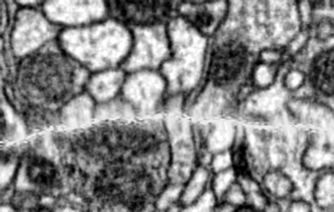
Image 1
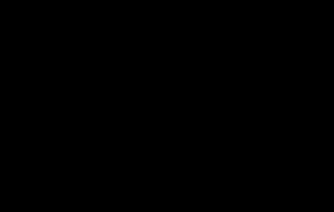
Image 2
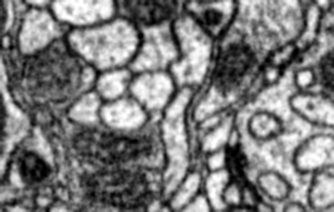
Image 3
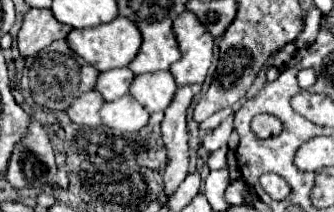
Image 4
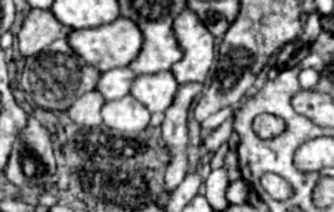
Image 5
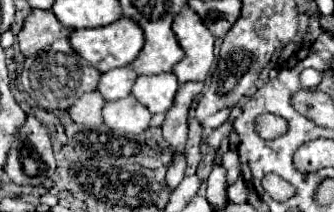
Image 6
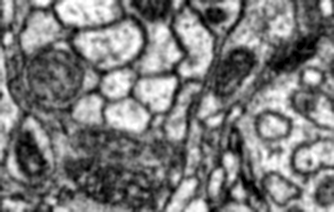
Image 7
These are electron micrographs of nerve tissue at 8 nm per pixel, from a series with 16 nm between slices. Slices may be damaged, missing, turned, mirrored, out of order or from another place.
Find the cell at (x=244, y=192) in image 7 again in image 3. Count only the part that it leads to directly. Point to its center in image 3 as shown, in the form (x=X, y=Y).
(x=233, y=194)

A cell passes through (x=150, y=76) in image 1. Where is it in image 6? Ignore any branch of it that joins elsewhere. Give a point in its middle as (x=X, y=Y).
(x=156, y=93)

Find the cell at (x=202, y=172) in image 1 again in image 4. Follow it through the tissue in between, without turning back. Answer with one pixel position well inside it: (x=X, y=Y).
(x=185, y=193)

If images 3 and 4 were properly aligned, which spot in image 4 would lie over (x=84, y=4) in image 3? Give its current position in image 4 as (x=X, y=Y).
(x=84, y=4)

